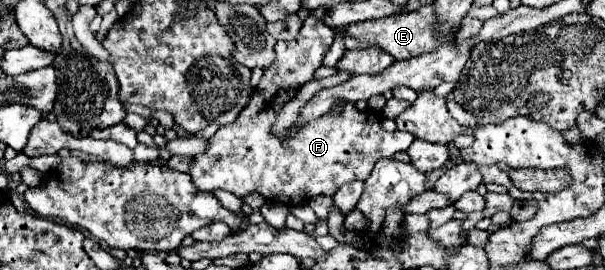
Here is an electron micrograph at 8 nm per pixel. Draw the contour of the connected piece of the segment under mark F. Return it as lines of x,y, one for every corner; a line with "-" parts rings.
308,17
298,33
296,39
292,41
278,41
276,43
276,63
264,71
264,77
252,95
248,107
240,113
240,117
226,127
220,127
218,133
210,139
210,147
204,155
198,155
194,165
190,167
190,177
196,189
200,191
216,191
216,189
226,189
234,193
236,197
244,197
250,193
260,193
264,199
274,201
274,203
284,203
288,207
300,205
308,201
310,197
316,195
334,195
344,183
348,181
366,181
372,173
372,167
376,161
384,157
394,157
398,151
406,151
414,137
404,131
394,131
388,133
380,125
380,113
374,111
374,115
366,115
366,111
356,111
352,103
342,103
334,111
322,115
316,121
310,121
302,131
298,131
294,137
272,137
270,127
280,113
280,109
288,101
288,91
304,85
314,77
314,71
322,65
324,55
328,53
330,45
334,41
334,31
324,25
324,21
316,17

